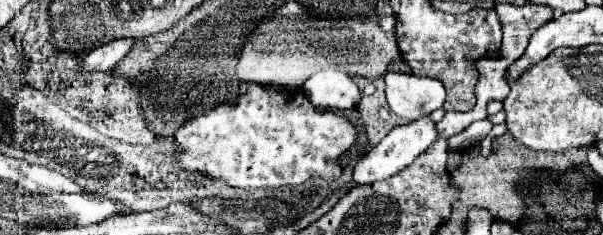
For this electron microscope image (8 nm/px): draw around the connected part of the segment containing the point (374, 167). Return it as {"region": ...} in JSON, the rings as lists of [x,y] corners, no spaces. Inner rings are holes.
{"region":[[[420,118],[406,126],[396,126],[386,138],[382,138],[374,148],[370,148],[366,156],[362,156],[362,160],[352,170],[352,180],[356,184],[372,184],[378,180],[386,180],[392,174],[404,170],[408,164],[412,164],[412,160],[422,152],[426,152],[436,140],[438,140],[438,130],[430,118]]]}

